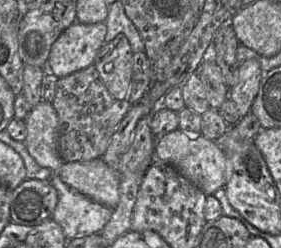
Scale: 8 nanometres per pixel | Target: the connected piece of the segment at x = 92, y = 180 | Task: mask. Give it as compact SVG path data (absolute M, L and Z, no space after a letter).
M101 158L87 162L65 161L57 172L63 182L111 210L119 203L120 172L109 167Z

